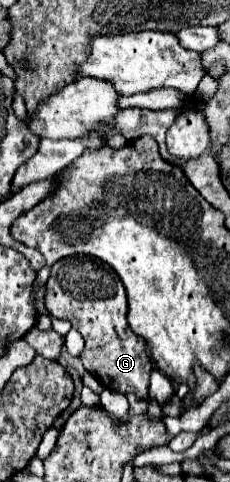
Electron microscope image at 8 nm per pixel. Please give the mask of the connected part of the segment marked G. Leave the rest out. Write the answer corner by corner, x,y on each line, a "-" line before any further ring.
73,255
51,267
45,289
45,307
57,319
71,321
85,339
81,361
107,389
149,397
149,375
153,363
143,337
135,335
127,323
127,293
119,275
101,259

